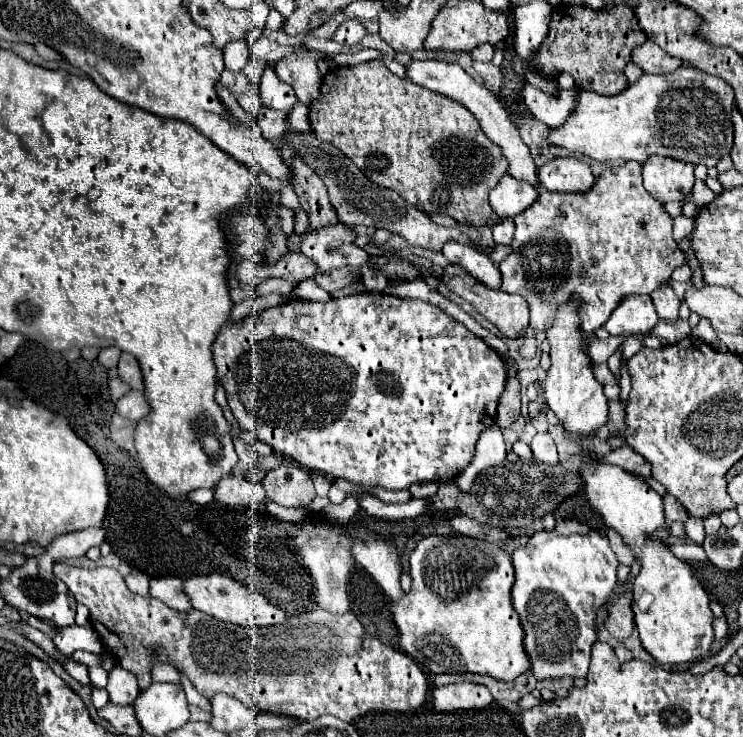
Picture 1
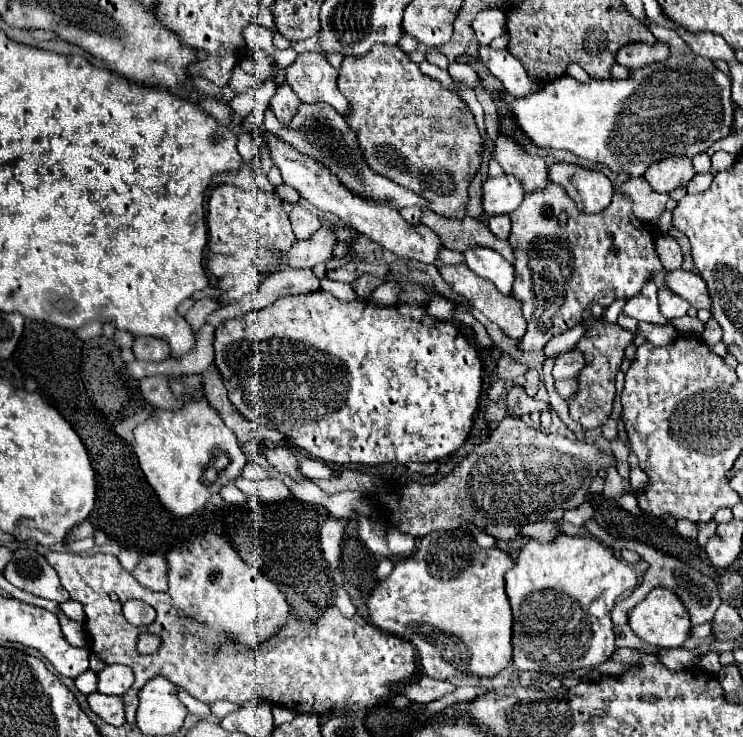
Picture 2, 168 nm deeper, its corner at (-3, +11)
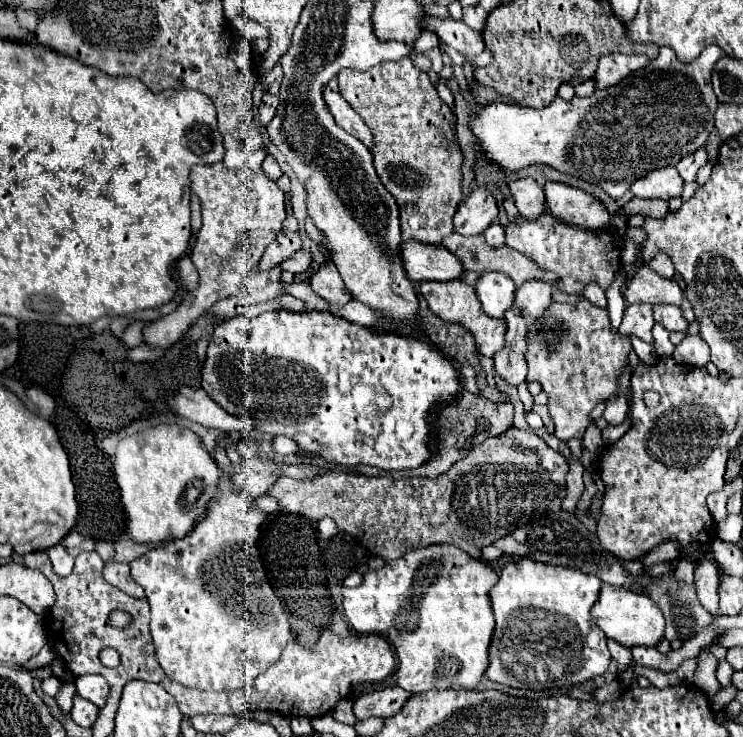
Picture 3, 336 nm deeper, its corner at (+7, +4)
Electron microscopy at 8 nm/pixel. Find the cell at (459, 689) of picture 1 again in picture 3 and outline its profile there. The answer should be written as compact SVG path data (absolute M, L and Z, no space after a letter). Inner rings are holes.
M390 687L368 695L360 695L354 701L354 715L358 719L368 719L372 715L392 717L400 711L400 707L404 707L404 701L408 701L412 695L414 693L408 693L402 687Z

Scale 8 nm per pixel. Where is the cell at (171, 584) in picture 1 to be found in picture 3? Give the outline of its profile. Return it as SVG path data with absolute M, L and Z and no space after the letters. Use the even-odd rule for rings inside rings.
M116 561L104 565L104 579L132 597L144 597L144 589L132 579L128 567L130 563L116 563Z

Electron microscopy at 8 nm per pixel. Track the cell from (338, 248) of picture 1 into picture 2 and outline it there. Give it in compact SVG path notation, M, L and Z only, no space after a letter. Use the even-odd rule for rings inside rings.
M322 226L310 240L298 240L292 248L280 252L282 266L312 268L316 264L324 264L326 260L332 258L334 244L336 244L334 234Z

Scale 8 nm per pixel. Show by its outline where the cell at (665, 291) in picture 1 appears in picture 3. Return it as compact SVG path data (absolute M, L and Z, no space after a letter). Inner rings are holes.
M660 305L660 307L652 307L654 311L654 319L664 325L668 331L686 331L688 323L682 315L682 309L676 305Z

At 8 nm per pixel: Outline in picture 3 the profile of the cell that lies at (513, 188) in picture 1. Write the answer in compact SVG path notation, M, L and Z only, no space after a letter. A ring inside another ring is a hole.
M476 187L460 205L454 215L454 231L460 235L484 233L492 221L498 219L498 203L490 191Z

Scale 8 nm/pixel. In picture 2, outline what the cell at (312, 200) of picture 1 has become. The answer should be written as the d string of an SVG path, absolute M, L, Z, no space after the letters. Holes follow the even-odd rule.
M294 204L290 210L290 222L294 228L294 234L298 240L308 240L322 224L320 218L310 214L308 210L304 210L300 204Z

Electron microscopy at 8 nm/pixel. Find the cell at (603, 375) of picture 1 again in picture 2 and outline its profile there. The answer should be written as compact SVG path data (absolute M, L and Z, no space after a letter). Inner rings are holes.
M568 350L566 354L562 354L554 360L554 378L556 380L572 378L582 370L582 364L584 364L582 354L578 350Z

